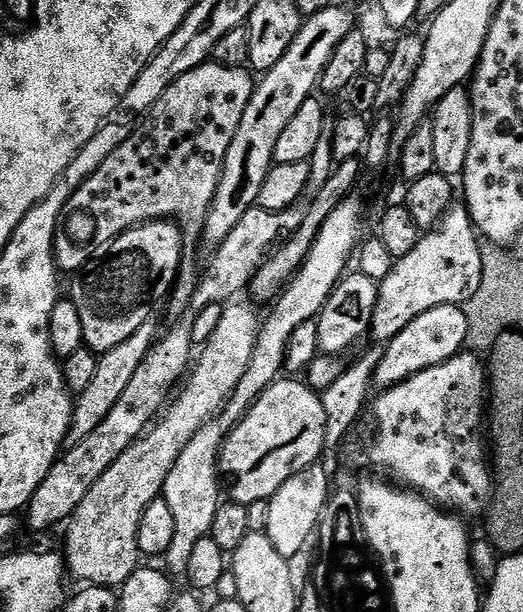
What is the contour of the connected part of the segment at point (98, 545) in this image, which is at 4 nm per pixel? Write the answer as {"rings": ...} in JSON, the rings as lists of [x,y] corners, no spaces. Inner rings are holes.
{"rings":[[[229,302],[220,310],[221,317],[205,344],[205,349],[196,357],[187,379],[180,385],[177,401],[164,409],[163,415],[146,431],[140,440],[112,464],[91,486],[87,498],[79,502],[67,521],[63,557],[70,577],[78,576],[86,585],[116,589],[127,582],[139,567],[137,535],[139,518],[152,500],[165,491],[167,474],[175,464],[182,449],[202,425],[208,424],[233,396],[239,378],[243,376],[255,342],[261,329],[262,317],[252,308],[254,305]]]}

